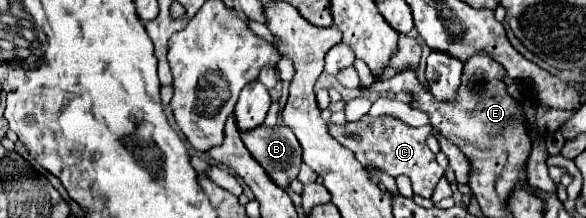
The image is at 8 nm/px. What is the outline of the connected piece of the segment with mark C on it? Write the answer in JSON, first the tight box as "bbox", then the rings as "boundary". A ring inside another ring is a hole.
{"bbox":[345,115,443,197],"boundary":[[[363,115],[363,119],[359,119],[357,125],[349,127],[349,137],[345,137],[345,147],[355,153],[361,165],[371,163],[381,171],[389,173],[391,177],[407,175],[417,195],[431,197],[437,181],[443,177],[443,169],[437,165],[435,155],[427,147],[427,137],[431,135],[431,131],[433,127],[429,123],[423,127],[411,127],[393,115],[381,115],[381,117]],[[353,135],[357,135],[359,139],[353,139]]]}

